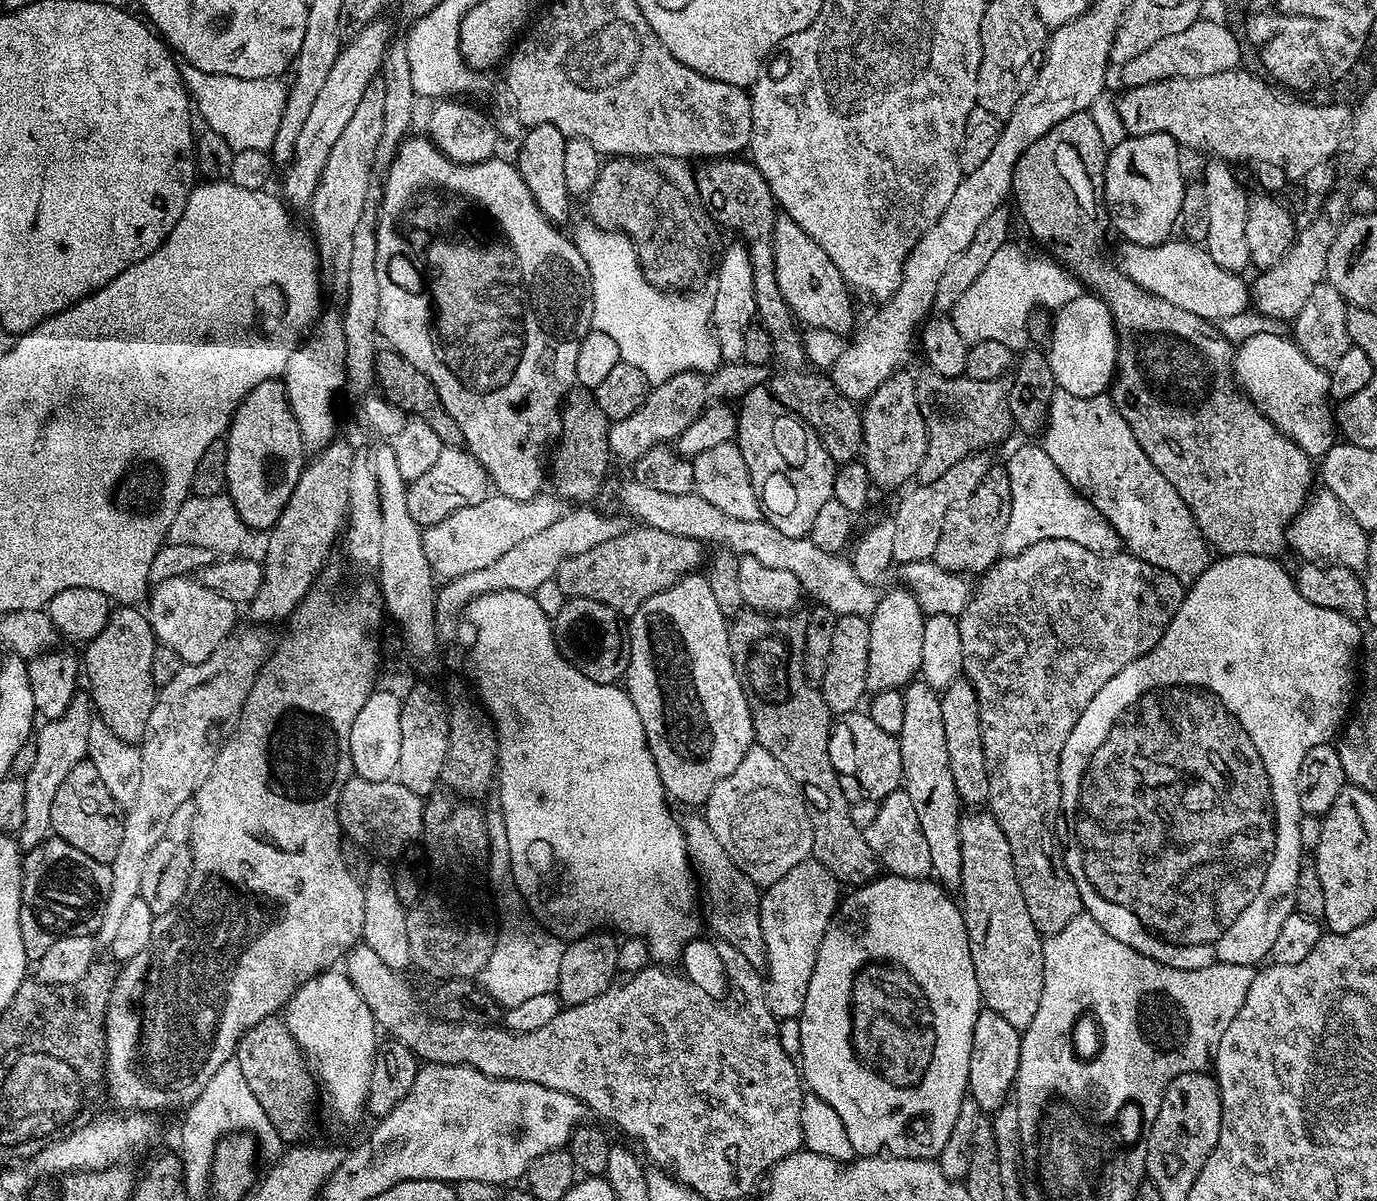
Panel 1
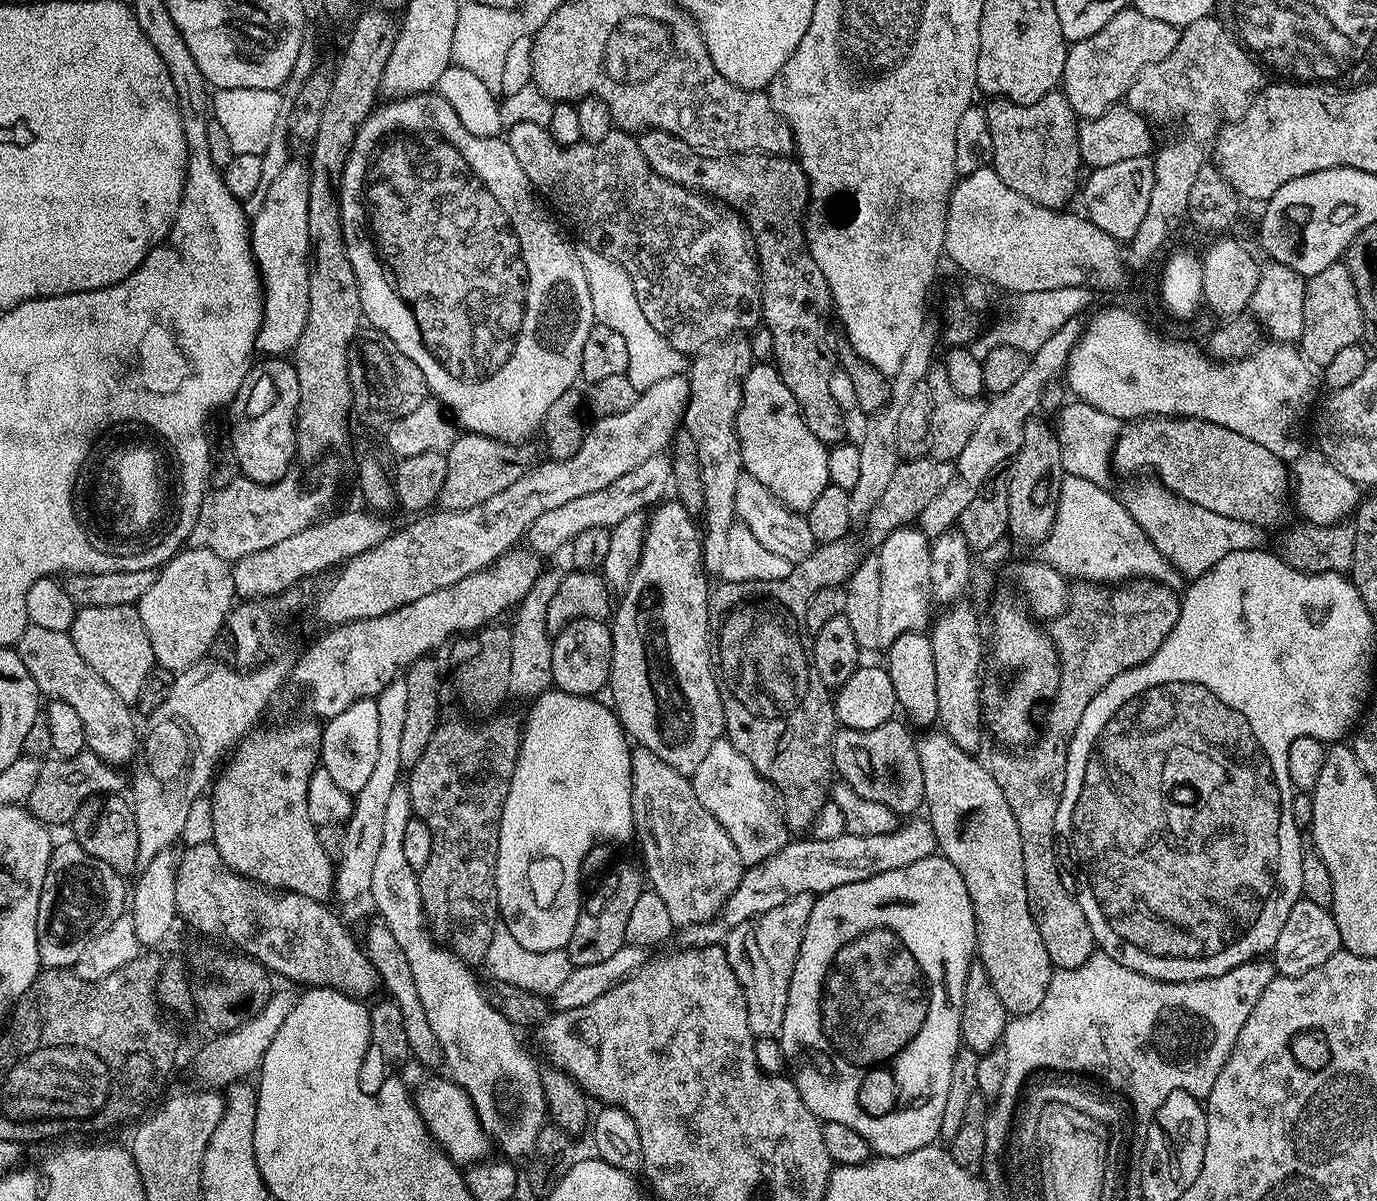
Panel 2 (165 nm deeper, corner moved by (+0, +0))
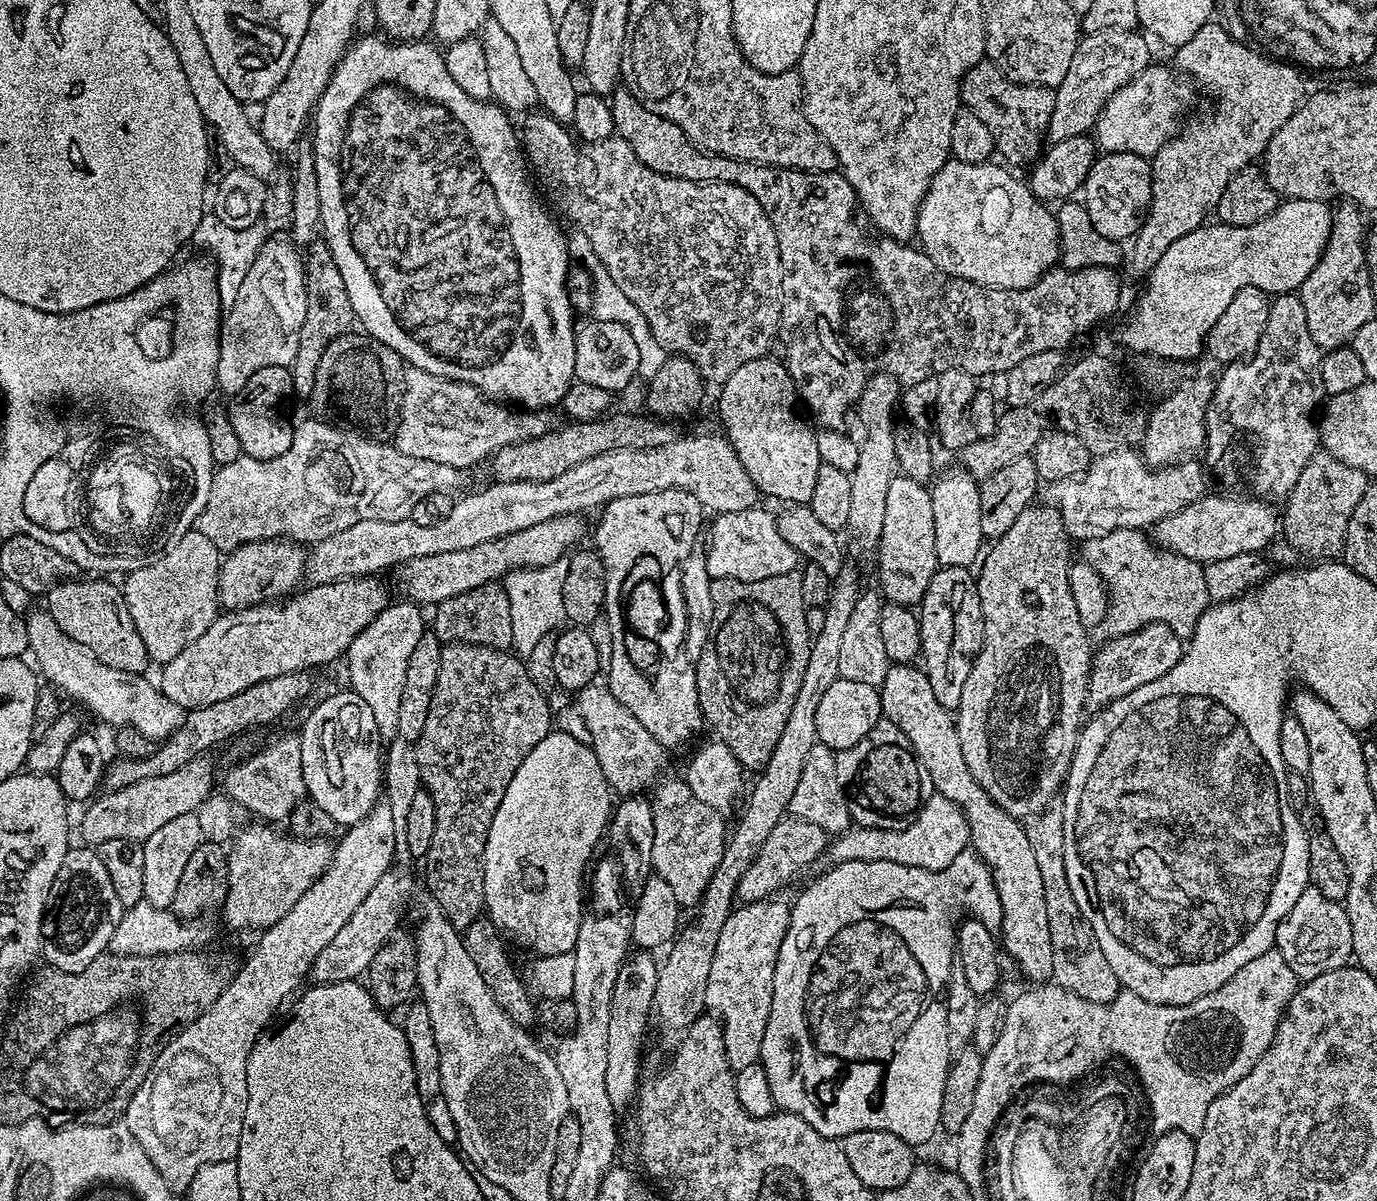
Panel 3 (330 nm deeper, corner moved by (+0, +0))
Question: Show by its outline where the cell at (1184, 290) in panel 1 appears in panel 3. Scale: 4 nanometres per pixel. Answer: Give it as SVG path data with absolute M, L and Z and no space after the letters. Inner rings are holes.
M949 158L942 170L934 174L924 201L920 203L916 236L924 255L929 256L934 266L938 266L946 274L987 288L1014 290L1030 286L1048 269L1057 267L1062 256L1062 245L1060 225L1057 224L1049 205L1037 200L1023 179L1015 180L1007 172L1009 169L1004 168L999 168L996 162L967 164Z

